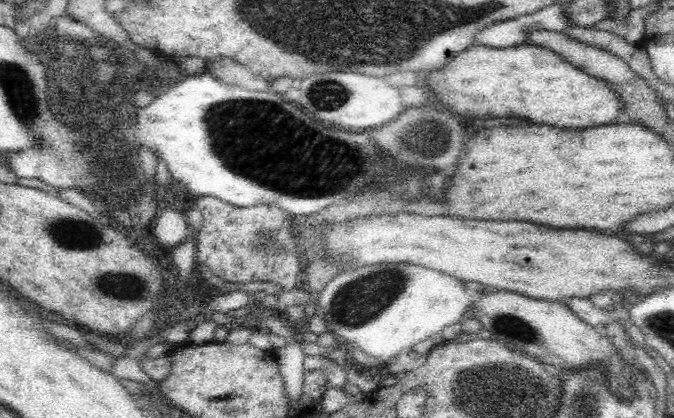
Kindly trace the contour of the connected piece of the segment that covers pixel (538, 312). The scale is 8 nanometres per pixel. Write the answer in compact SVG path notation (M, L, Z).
M487 288L482 293L480 300L473 303L470 312L473 318L480 320L486 335L498 336L500 342L514 342L515 350L534 356L544 366L549 366L555 371L571 371L572 369L589 368L590 365L600 363L606 369L606 381L610 391L619 400L634 400L636 392L629 380L634 373L644 371L639 363L626 364L622 354L618 354L614 345L606 335L598 333L597 328L588 325L574 313L570 307L562 302L550 302L548 300L529 298L514 292L500 291Z

